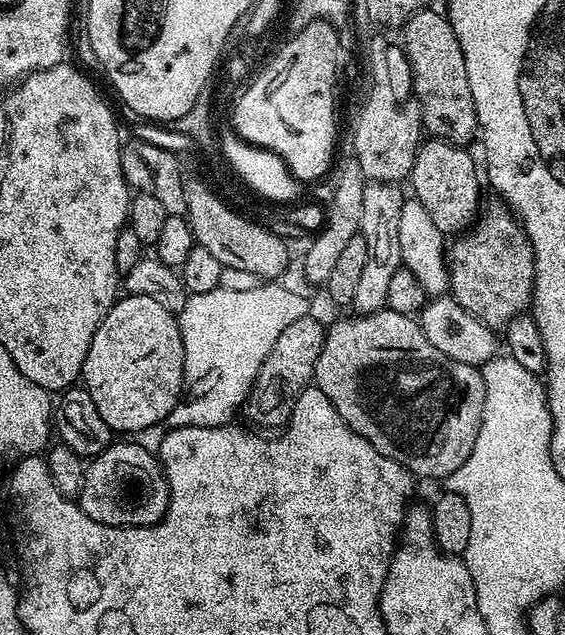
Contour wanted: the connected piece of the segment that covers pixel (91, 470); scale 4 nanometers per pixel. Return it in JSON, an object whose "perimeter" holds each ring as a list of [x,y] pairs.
{"perimeter":[[[135,441],[113,442],[100,455],[91,456],[84,469],[80,508],[94,521],[111,527],[149,527],[168,511],[168,482],[164,467],[153,452]]]}

